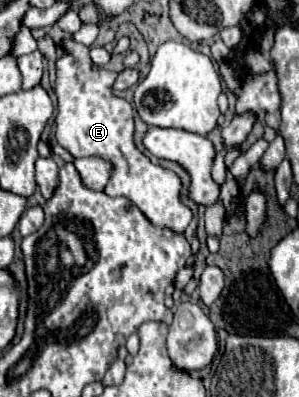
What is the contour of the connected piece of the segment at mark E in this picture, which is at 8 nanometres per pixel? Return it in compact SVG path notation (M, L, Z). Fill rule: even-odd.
M66 40L64 44L66 56L56 62L58 66L58 78L56 78L56 96L58 96L58 114L56 114L56 140L62 148L66 148L74 158L84 158L84 156L98 156L112 164L112 176L110 182L106 184L104 192L108 196L126 196L132 200L138 210L158 228L170 228L172 232L184 232L186 226L192 220L190 208L186 208L178 194L180 194L180 178L162 166L156 166L146 158L134 144L134 116L132 116L132 106L118 96L112 96L112 84L116 80L116 72L108 70L92 70L92 60L88 54L88 48L82 44L76 44L74 40Z

